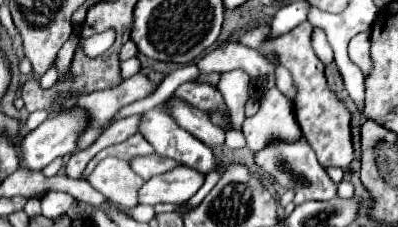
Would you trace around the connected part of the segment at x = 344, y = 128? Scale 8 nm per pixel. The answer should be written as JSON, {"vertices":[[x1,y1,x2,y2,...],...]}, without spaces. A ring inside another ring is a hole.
{"vertices":[[309,21,295,27,291,33,277,37,273,41,265,41,269,33,269,27,259,27,253,31,247,31,241,35,239,43,247,47,259,49,265,57,277,55,279,63,287,67,287,71,293,77,293,85,297,87,297,99,295,99,295,117,297,123,307,137,309,145,317,153,319,163,327,167,347,167,349,165,349,139,351,139,351,111,347,113,347,107,335,97,335,93,329,89,325,79,325,67,321,59,315,55,311,47,311,25]]}

